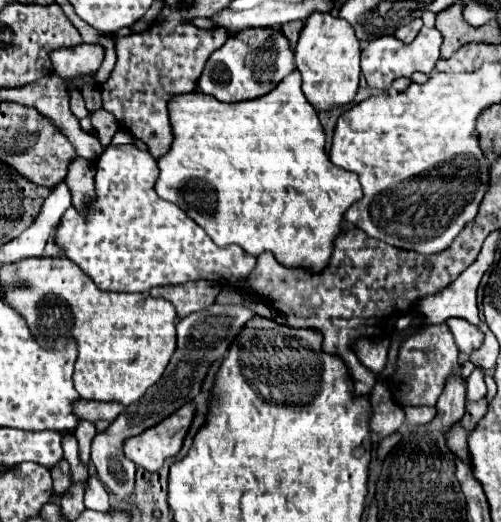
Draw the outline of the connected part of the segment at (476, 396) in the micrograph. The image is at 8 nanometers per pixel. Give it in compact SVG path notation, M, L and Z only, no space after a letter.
M475 368L473 372L471 372L471 376L467 378L467 382L465 382L465 386L467 386L467 402L477 402L477 400L481 400L481 398L485 398L485 370L481 370L481 368Z

